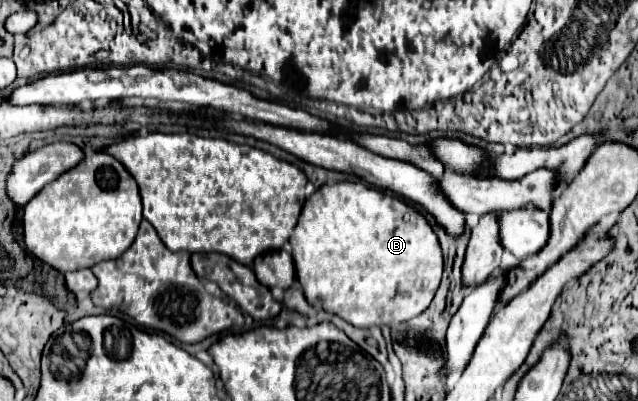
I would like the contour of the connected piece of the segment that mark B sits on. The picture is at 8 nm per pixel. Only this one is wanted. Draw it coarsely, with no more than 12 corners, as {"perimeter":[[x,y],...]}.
{"perimeter":[[322,185],[290,239],[308,303],[354,327],[408,321],[440,285],[426,217]]}

